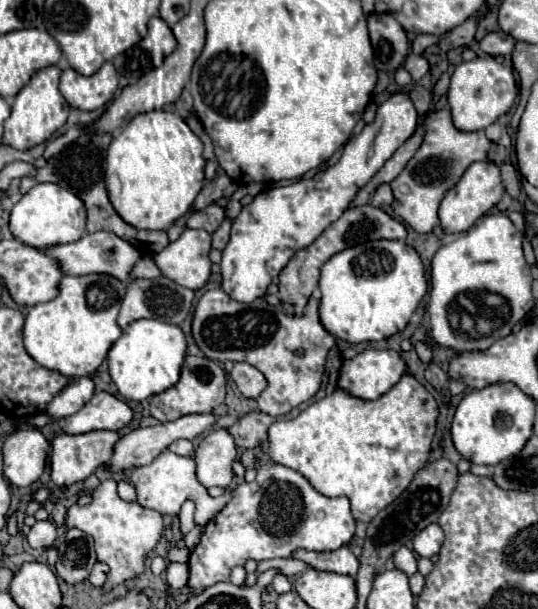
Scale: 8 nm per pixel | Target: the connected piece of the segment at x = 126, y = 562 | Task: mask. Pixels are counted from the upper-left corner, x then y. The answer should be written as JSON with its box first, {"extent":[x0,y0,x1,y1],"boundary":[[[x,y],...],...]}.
{"extent":[66,479,164,591],"boundary":[[[106,479],[102,481],[92,493],[90,505],[72,505],[66,513],[66,527],[68,529],[82,529],[84,533],[94,537],[98,561],[110,567],[106,583],[102,585],[104,591],[112,591],[122,581],[136,579],[144,575],[144,561],[148,553],[156,547],[162,537],[164,525],[162,515],[152,509],[140,507],[136,501],[124,501],[116,493],[116,481]]]}

